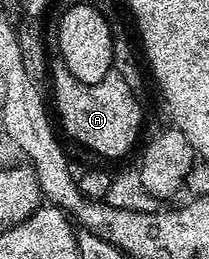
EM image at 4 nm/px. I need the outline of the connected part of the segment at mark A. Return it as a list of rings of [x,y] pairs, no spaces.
[[[53,52],[47,62],[47,76],[50,81],[52,79],[52,97],[56,100],[54,113],[59,128],[64,128],[78,144],[85,145],[90,152],[97,153],[100,157],[126,156],[140,137],[141,100],[137,93],[130,91],[126,79],[113,71],[98,83],[87,85],[70,75],[60,52]]]

